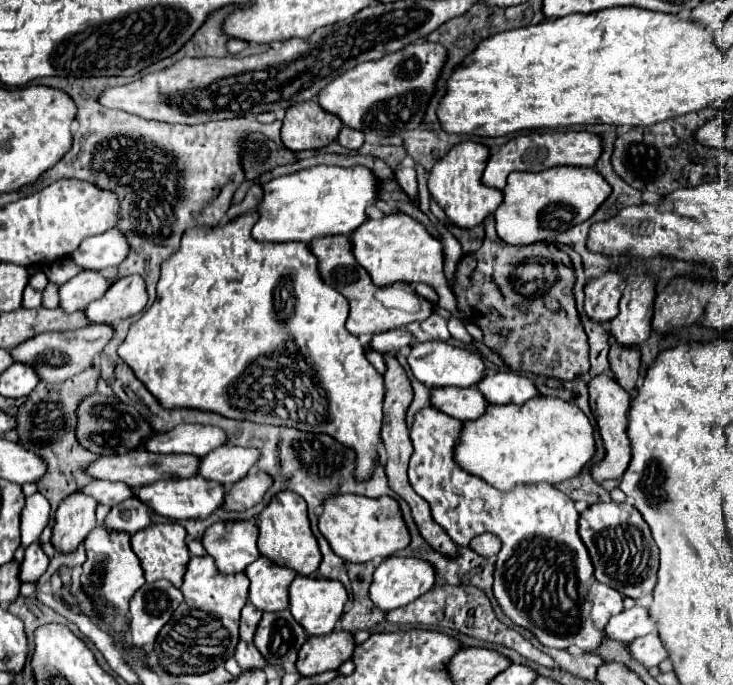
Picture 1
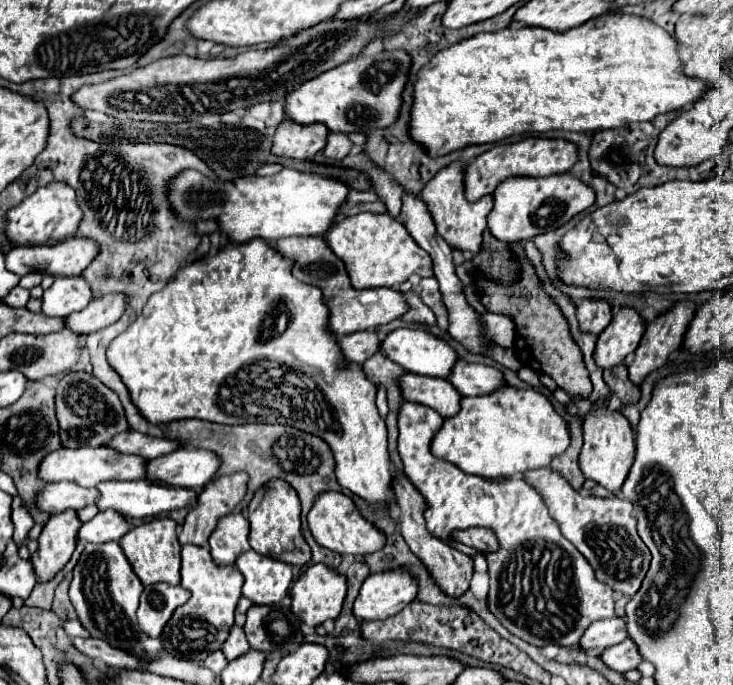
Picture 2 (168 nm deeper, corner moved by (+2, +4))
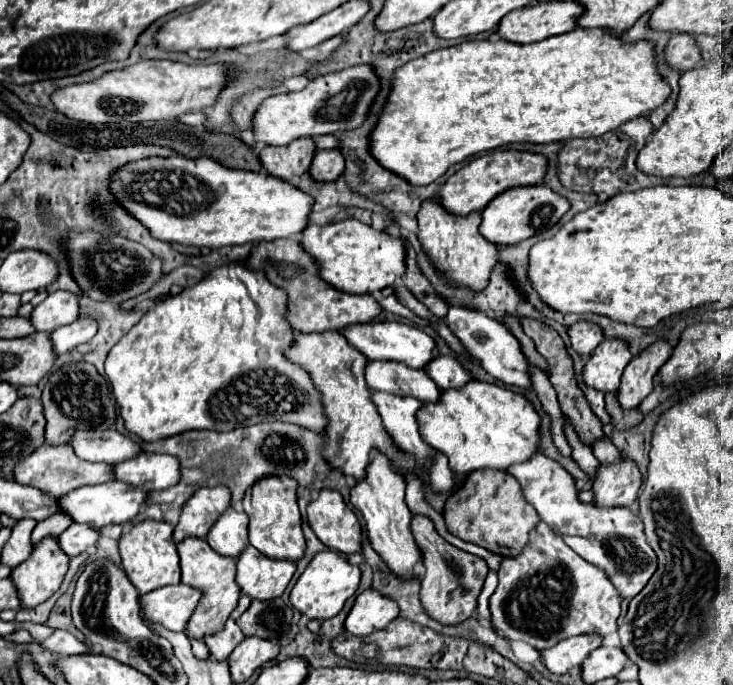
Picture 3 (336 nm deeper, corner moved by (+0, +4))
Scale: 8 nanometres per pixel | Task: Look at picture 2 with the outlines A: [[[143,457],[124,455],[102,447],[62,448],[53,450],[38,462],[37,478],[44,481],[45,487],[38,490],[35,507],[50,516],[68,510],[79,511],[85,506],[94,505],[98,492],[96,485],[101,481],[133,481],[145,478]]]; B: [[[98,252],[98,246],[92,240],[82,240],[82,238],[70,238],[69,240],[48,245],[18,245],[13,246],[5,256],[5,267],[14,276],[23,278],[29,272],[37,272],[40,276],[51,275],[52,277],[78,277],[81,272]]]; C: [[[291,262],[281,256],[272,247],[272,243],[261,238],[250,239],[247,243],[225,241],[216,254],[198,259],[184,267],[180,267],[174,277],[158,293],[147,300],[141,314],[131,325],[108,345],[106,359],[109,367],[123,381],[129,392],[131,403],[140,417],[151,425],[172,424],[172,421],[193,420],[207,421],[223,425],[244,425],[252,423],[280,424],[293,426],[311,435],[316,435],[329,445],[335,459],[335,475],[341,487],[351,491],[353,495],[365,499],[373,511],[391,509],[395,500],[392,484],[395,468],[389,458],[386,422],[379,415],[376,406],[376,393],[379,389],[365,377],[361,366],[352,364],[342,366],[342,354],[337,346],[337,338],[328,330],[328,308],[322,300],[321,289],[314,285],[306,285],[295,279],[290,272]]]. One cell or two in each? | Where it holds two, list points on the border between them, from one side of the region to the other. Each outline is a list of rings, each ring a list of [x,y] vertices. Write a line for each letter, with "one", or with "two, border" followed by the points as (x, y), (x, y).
A: two, border (46, 484), (60, 480), (69, 480), (82, 487), (95, 487)
B: one
C: one

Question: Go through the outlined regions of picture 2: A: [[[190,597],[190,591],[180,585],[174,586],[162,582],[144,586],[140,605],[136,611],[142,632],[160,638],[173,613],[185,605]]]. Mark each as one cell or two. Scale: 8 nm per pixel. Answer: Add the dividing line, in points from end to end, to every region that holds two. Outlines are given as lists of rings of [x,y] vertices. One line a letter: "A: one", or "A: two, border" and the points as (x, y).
A: one

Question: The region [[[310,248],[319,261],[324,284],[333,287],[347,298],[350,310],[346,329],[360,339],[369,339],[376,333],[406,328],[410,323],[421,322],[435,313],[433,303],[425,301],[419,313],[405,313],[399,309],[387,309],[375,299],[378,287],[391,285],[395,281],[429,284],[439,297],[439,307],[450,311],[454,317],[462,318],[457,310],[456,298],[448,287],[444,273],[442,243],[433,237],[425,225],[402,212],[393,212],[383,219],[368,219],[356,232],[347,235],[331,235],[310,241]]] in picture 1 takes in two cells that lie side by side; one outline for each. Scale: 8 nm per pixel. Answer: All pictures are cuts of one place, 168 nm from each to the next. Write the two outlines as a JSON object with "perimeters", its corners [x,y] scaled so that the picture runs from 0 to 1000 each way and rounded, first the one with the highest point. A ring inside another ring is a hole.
{"perimeters":[[[[536,309],[523,320],[502,320],[477,347],[487,382],[499,393],[516,419],[531,418],[539,410],[585,415],[598,429],[599,448],[610,451],[619,463],[630,464],[630,457],[623,453],[621,431],[607,406],[603,355],[580,334],[577,326],[553,311]]],[[[462,342],[437,346],[434,350],[423,352],[423,362],[435,381],[434,390],[442,415],[454,419],[461,428],[467,428],[468,434],[473,435],[477,453],[472,469],[472,480],[487,493],[498,496],[508,489],[513,489],[513,486],[554,479],[559,472],[574,470],[593,457],[591,442],[581,438],[578,438],[580,445],[572,457],[553,457],[553,454],[544,454],[544,451],[523,448],[523,442],[512,436],[512,425],[514,425],[516,416],[506,409],[506,401],[499,393],[487,382],[477,345]]]]}

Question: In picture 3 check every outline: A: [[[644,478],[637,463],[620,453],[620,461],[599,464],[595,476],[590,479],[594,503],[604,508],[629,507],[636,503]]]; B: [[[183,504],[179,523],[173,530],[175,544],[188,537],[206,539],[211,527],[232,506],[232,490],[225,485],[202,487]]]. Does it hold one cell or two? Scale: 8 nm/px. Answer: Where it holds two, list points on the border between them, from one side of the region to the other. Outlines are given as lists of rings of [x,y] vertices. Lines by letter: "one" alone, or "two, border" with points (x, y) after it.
A: one
B: one

